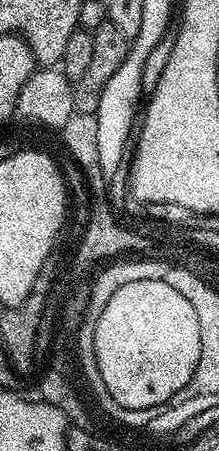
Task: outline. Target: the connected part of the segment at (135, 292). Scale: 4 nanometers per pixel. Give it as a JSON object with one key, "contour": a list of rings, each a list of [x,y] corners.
{"contour":[[[136,280],[120,288],[104,307],[95,328],[96,364],[99,365],[108,394],[126,409],[152,408],[162,405],[192,380],[200,360],[200,328],[192,304],[160,280]]]}

